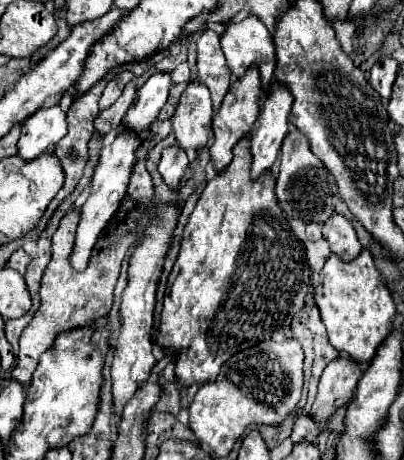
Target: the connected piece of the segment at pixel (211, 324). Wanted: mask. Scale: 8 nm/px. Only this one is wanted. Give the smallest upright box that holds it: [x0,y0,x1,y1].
[157,137,309,387]

